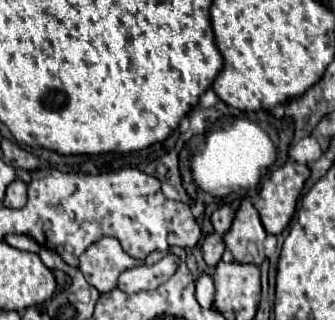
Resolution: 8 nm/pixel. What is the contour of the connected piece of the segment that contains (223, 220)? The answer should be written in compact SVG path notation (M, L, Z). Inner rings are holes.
M229 204L219 206L219 208L213 212L213 216L211 216L211 222L213 222L215 232L225 234L225 232L231 228L233 218L235 218L235 210L233 210L233 206L229 206Z

